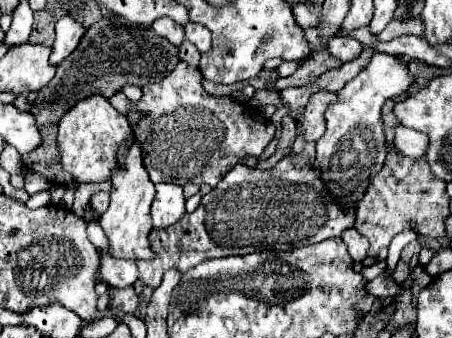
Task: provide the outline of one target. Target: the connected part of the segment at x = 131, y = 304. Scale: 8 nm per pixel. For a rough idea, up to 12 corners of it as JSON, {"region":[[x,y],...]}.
{"region":[[133,286],[113,288],[111,306],[135,314],[139,294]]}

